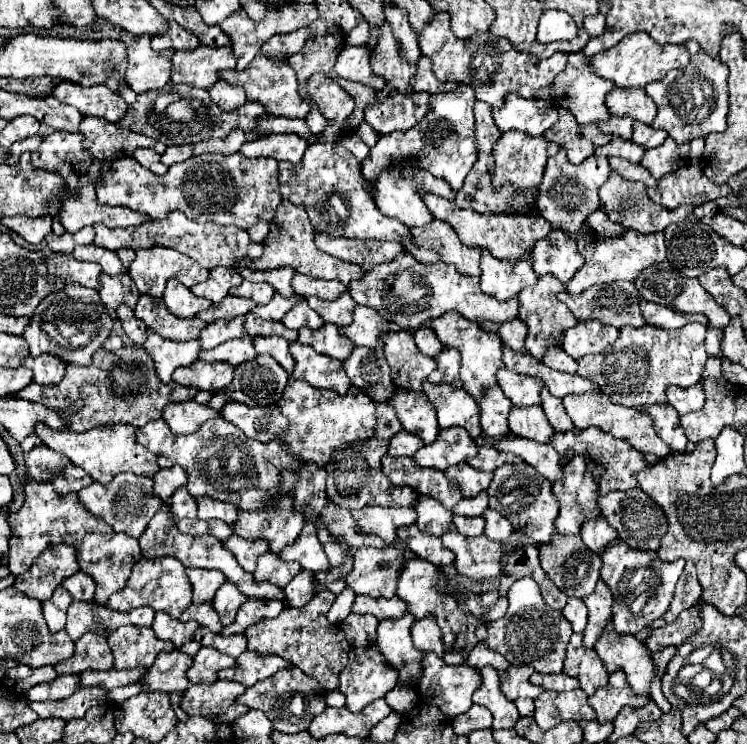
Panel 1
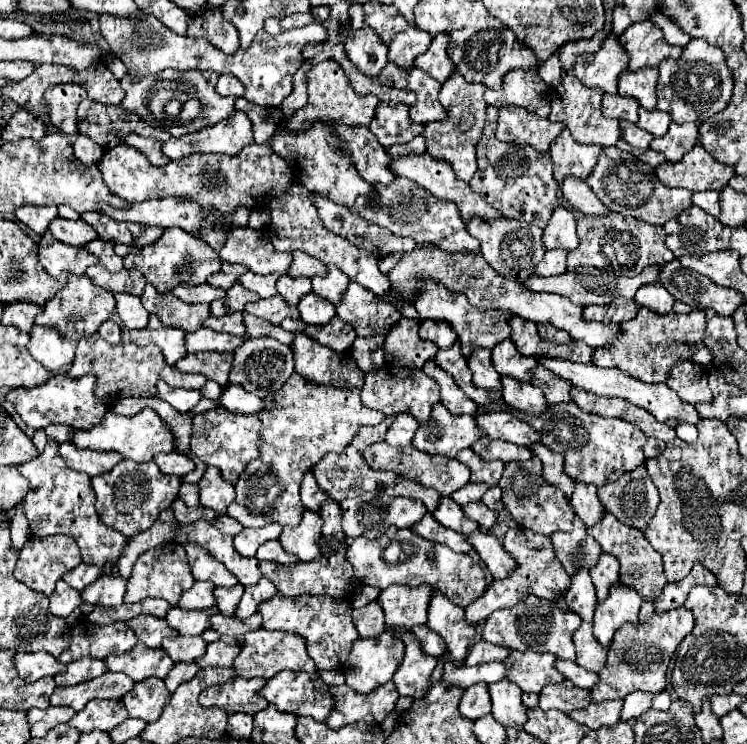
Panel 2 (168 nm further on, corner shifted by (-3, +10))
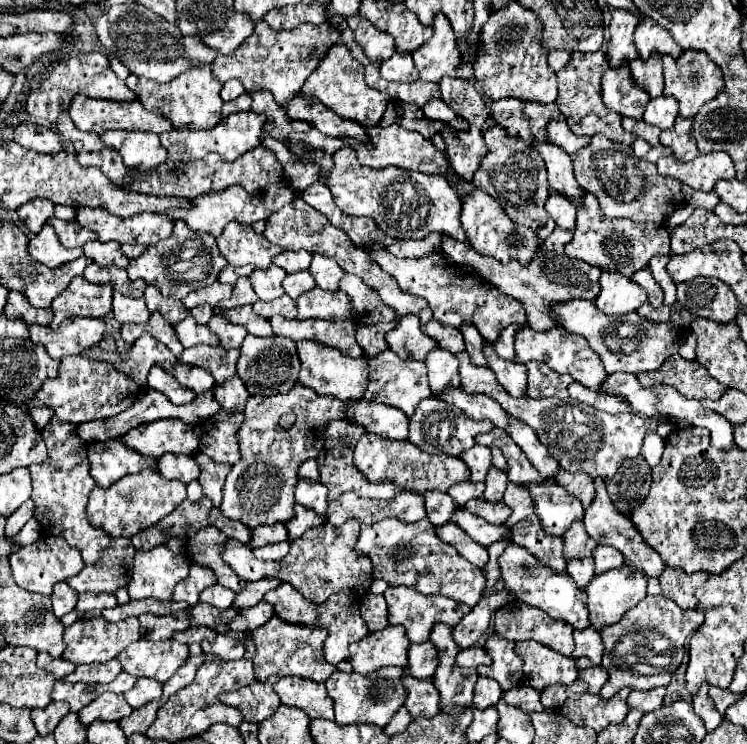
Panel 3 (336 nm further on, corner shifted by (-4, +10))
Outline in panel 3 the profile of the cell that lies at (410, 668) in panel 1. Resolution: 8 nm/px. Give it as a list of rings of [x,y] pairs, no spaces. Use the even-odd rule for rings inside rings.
[[[404,675],[404,687],[408,689],[408,697],[404,707],[408,709],[412,719],[420,719],[420,717],[434,717],[440,707],[438,707],[438,699],[440,693],[434,687],[432,681],[416,681],[414,677]]]

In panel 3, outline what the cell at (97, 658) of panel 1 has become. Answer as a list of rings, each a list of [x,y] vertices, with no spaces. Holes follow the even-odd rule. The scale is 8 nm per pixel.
[[[94,617],[94,619],[78,619],[74,625],[70,625],[64,631],[64,659],[72,661],[76,665],[80,663],[108,663],[112,661],[122,649],[126,649],[130,643],[140,639],[140,625],[136,617],[128,617],[120,623],[110,623],[104,617]]]

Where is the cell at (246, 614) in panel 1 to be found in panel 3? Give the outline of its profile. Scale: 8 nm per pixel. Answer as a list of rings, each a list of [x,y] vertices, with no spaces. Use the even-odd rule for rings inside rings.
[[[272,577],[258,579],[258,581],[252,581],[252,583],[246,583],[246,587],[236,595],[234,605],[240,607],[240,609],[252,607],[252,605],[256,605],[258,601],[262,601],[262,597],[264,597],[270,589],[276,589],[280,583],[282,583],[282,581],[272,579]]]

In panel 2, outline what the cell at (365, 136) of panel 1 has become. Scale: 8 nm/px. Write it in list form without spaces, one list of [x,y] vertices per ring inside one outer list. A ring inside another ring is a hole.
[[[379,103],[369,129],[383,147],[389,147],[395,143],[407,143],[415,135],[421,135],[423,125],[413,123],[409,119],[409,107],[407,105]]]

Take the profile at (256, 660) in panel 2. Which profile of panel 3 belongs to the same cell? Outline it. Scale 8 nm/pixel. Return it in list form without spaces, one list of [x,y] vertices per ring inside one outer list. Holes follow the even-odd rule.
[[[272,617],[266,621],[260,629],[252,631],[252,641],[256,643],[256,655],[254,655],[254,673],[256,677],[270,677],[270,675],[296,675],[304,679],[312,679],[318,683],[324,683],[336,667],[330,665],[324,659],[324,639],[328,637],[328,631],[324,627],[308,627],[308,625],[296,625],[286,623],[280,617]]]

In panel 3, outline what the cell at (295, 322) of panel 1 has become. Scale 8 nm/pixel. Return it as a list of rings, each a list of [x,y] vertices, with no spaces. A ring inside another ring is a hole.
[[[320,287],[302,293],[298,299],[298,319],[352,319],[352,301],[344,291],[324,291]]]

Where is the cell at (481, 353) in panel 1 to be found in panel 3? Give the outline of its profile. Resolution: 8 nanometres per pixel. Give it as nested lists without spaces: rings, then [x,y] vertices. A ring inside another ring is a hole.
[[[372,243],[370,247],[366,247],[366,251],[382,269],[386,269],[386,273],[390,273],[398,281],[398,285],[404,293],[426,299],[434,313],[434,319],[440,321],[442,325],[460,327],[462,323],[472,323],[486,341],[494,343],[500,329],[504,329],[512,323],[526,321],[526,311],[516,299],[510,299],[508,295],[498,293],[478,273],[472,273],[466,267],[456,265],[442,251],[432,253],[428,257],[418,257],[418,259],[398,259],[386,247],[382,247],[378,243]]]

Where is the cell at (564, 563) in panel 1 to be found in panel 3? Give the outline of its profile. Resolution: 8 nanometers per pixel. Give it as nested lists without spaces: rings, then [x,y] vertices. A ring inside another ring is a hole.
[[[576,521],[566,533],[564,533],[564,557],[572,559],[572,557],[592,557],[592,549],[598,543],[592,541],[592,537],[588,537],[584,523]]]

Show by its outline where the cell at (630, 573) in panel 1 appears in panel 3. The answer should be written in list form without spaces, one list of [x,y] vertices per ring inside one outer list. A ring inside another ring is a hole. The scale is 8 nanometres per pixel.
[[[598,477],[594,481],[594,485],[596,485],[596,495],[594,495],[594,499],[592,499],[592,503],[590,503],[590,507],[586,509],[586,515],[584,515],[584,525],[586,525],[588,535],[596,543],[600,543],[600,545],[612,545],[612,547],[616,547],[624,555],[624,559],[630,565],[642,569],[646,573],[646,577],[658,577],[660,575],[660,569],[664,569],[664,561],[658,557],[658,553],[652,547],[646,545],[646,541],[642,539],[642,535],[634,527],[634,523],[628,517],[624,517],[622,513],[618,513],[614,509],[614,505],[610,503],[610,497],[606,493],[604,479]]]

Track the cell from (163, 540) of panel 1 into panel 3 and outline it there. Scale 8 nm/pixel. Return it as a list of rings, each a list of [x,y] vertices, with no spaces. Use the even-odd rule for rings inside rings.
[[[348,519],[344,525],[334,527],[332,523],[322,523],[318,527],[312,527],[304,533],[304,537],[298,537],[290,543],[288,557],[280,561],[262,561],[252,555],[252,549],[246,545],[240,545],[236,539],[230,539],[224,549],[224,561],[244,579],[244,581],[256,581],[264,577],[276,577],[280,581],[292,583],[300,593],[314,603],[326,601],[334,593],[348,593],[350,597],[362,599],[368,593],[368,587],[372,585],[372,563],[366,555],[360,555],[354,545],[358,541],[360,533],[360,521]]]

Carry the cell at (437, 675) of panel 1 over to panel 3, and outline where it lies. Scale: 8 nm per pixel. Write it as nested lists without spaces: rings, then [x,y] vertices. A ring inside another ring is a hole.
[[[490,635],[484,648],[492,658],[492,665],[480,667],[478,675],[496,679],[504,691],[516,687],[522,681],[524,661],[514,653],[514,641],[506,641],[498,635]]]

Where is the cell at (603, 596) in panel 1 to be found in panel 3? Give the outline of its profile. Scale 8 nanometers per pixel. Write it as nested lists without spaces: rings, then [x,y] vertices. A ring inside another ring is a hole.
[[[598,545],[592,551],[592,557],[596,561],[596,573],[604,573],[608,569],[616,569],[624,565],[624,557],[618,549],[614,547],[606,547],[606,545]]]

